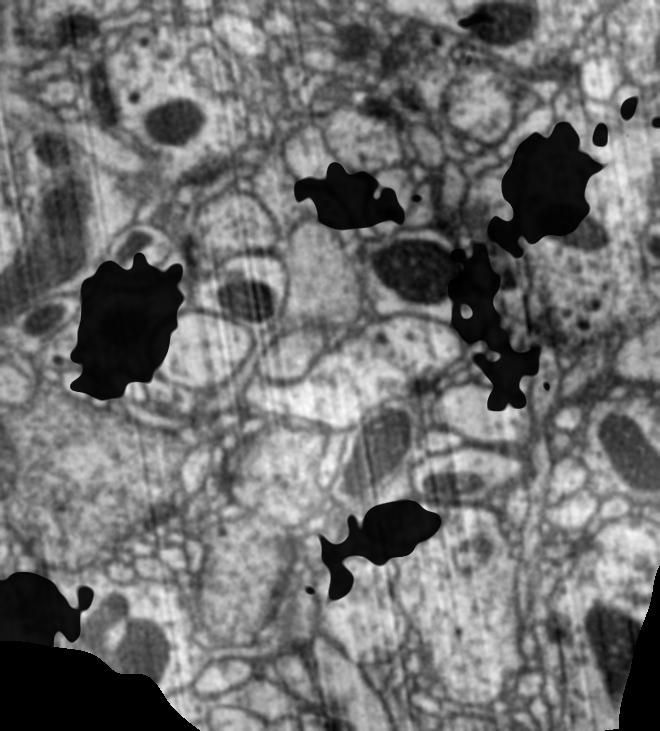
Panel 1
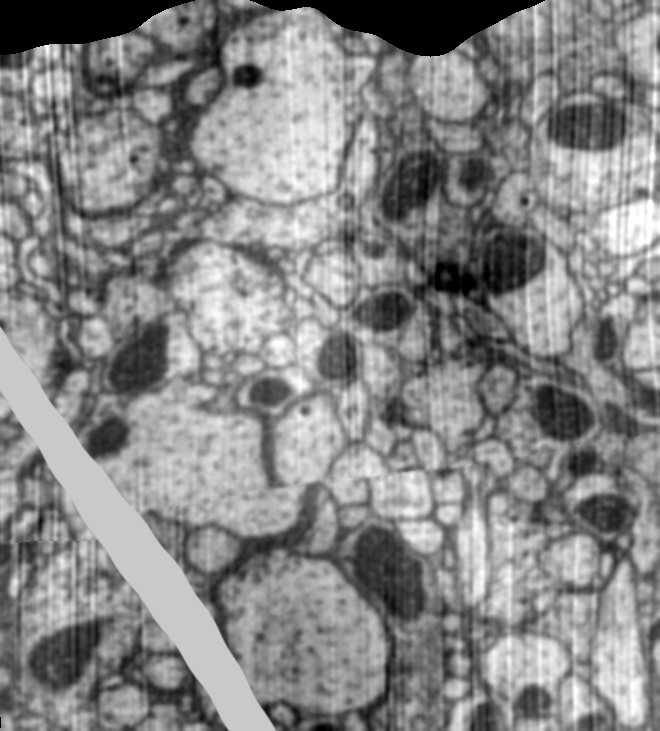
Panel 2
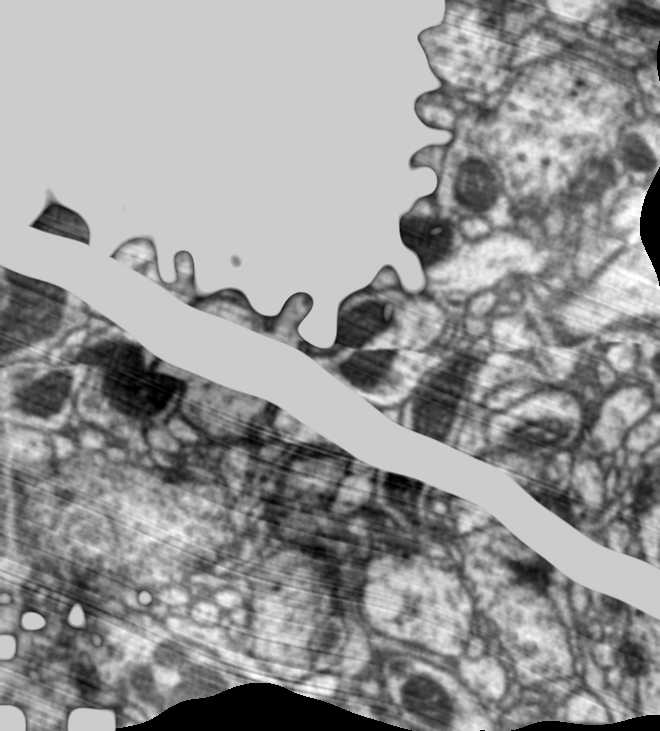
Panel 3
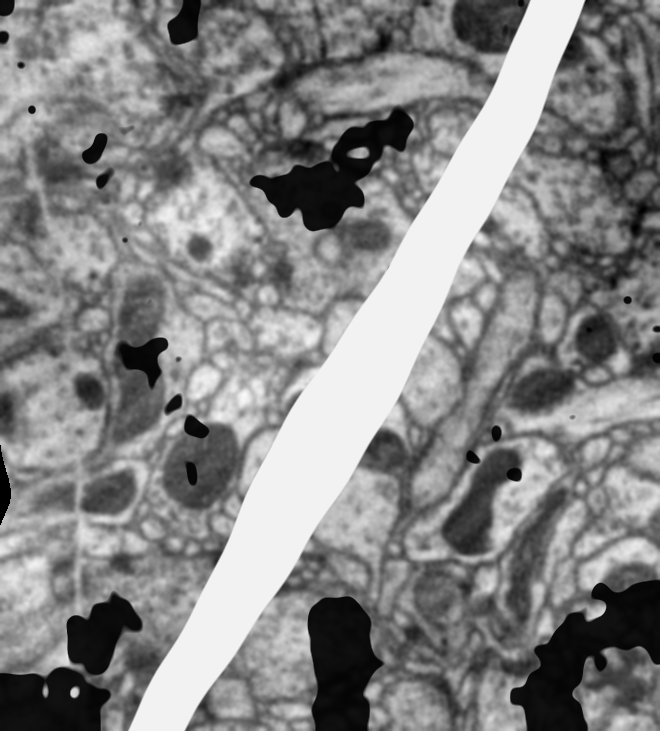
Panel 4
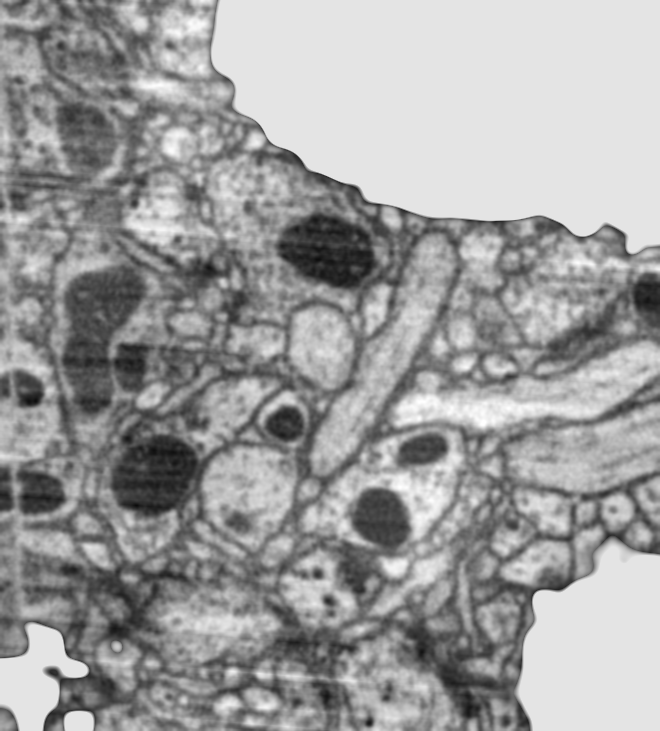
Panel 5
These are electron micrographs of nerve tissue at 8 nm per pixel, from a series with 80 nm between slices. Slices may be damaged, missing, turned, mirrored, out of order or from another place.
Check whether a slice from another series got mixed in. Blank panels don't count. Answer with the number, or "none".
2

